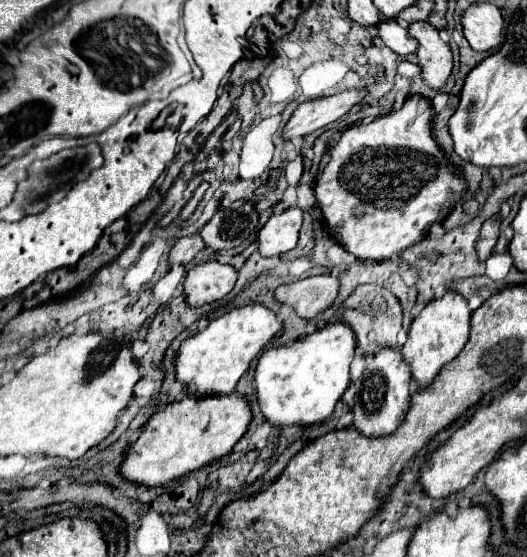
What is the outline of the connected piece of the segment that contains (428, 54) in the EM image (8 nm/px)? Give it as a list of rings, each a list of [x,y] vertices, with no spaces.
[[[425,21],[409,25],[409,33],[413,35],[413,39],[419,41],[417,65],[421,67],[423,83],[431,89],[441,89],[453,69],[449,45],[443,43],[439,31]]]

